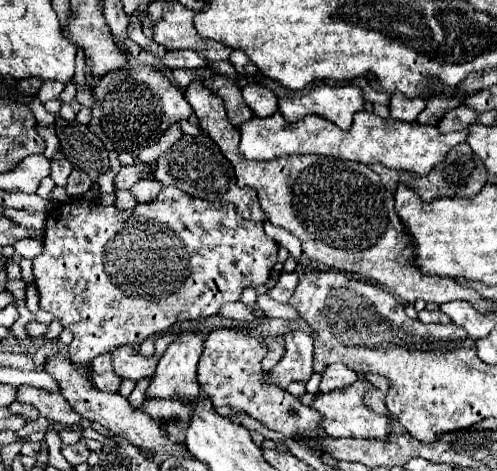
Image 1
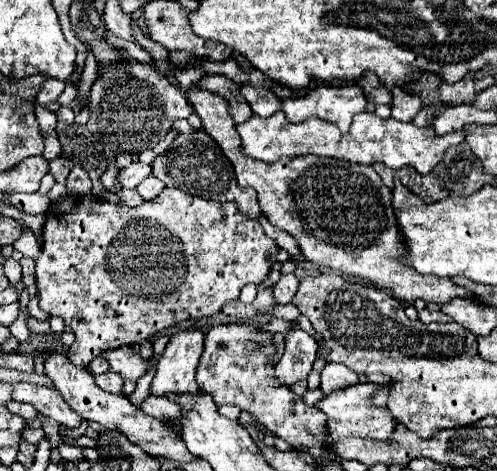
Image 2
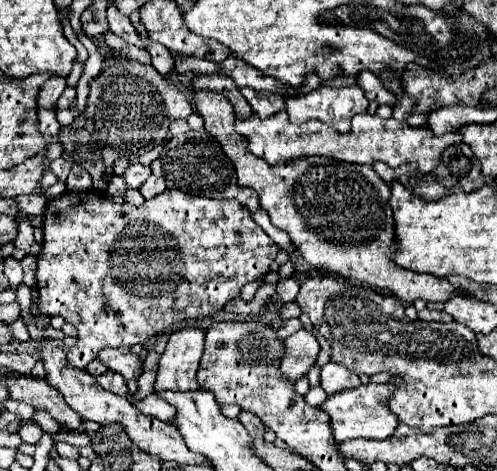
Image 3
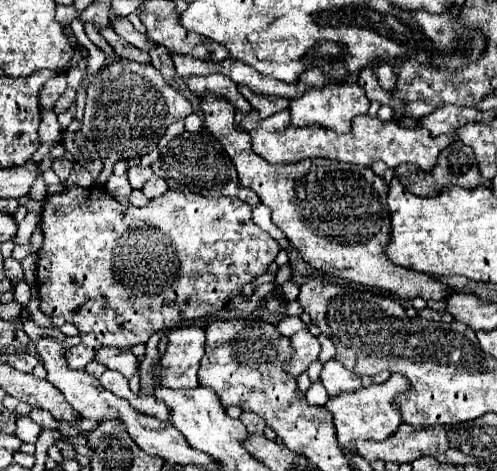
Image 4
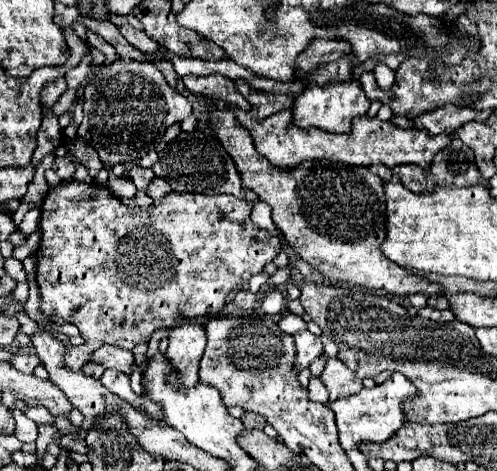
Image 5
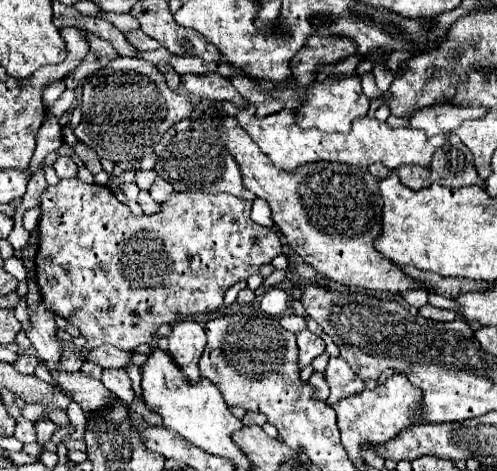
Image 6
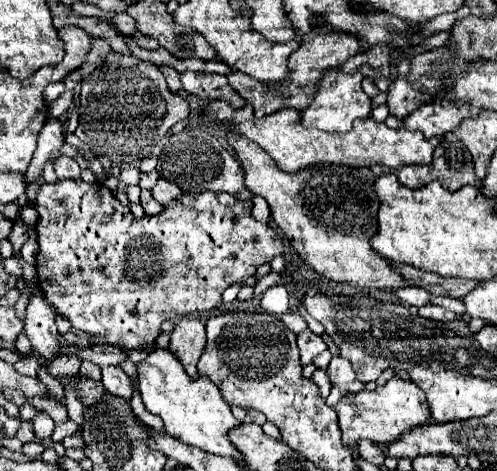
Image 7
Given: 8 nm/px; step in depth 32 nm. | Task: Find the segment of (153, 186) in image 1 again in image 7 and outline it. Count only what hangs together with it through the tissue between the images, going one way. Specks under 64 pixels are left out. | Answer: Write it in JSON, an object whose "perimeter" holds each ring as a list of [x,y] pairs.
{"perimeter":[[[160,178],[158,184],[152,188],[152,194],[154,194],[154,198],[156,198],[162,206],[168,206],[168,204],[174,204],[184,192],[182,192],[176,184]]]}

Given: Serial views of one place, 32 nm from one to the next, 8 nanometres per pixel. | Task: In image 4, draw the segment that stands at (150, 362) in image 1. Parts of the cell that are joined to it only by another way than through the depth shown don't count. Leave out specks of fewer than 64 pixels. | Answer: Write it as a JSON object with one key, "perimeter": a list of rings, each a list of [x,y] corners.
{"perimeter":[[[100,348],[100,352],[96,352],[94,360],[104,364],[106,368],[122,372],[126,378],[130,378],[132,374],[138,372],[136,356],[124,348]]]}

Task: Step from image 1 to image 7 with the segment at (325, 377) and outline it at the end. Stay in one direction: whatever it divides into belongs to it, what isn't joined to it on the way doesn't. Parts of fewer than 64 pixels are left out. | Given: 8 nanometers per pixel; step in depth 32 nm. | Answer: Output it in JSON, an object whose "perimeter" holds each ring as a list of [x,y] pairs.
{"perimeter":[[[334,356],[328,364],[328,374],[330,374],[330,382],[332,382],[332,394],[334,400],[338,400],[338,396],[348,394],[348,392],[360,392],[364,388],[364,384],[356,378],[352,364],[342,358],[342,356]]]}

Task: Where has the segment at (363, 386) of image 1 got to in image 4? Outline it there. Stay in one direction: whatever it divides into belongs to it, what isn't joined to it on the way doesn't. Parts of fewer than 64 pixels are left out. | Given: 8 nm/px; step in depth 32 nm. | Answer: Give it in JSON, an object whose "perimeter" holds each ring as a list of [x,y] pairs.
{"perimeter":[[[392,374],[382,384],[372,384],[370,388],[360,388],[358,392],[340,394],[336,398],[330,398],[326,402],[326,408],[334,416],[334,426],[338,434],[338,442],[343,449],[352,444],[352,440],[376,440],[382,442],[388,436],[396,432],[396,428],[402,424],[400,410],[396,408],[396,398],[406,394],[410,390],[410,384],[404,376]]]}

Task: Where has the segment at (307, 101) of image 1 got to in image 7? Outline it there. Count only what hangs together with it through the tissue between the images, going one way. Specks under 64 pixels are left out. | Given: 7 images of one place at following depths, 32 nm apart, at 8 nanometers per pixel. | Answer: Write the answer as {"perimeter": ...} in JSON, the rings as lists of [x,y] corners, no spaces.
{"perimeter":[[[332,68],[326,72],[324,80],[320,80],[320,90],[316,92],[312,104],[302,110],[302,126],[306,128],[320,128],[324,132],[348,132],[358,118],[368,118],[372,110],[370,96],[362,90],[364,76],[360,72],[346,74],[340,68]]]}

